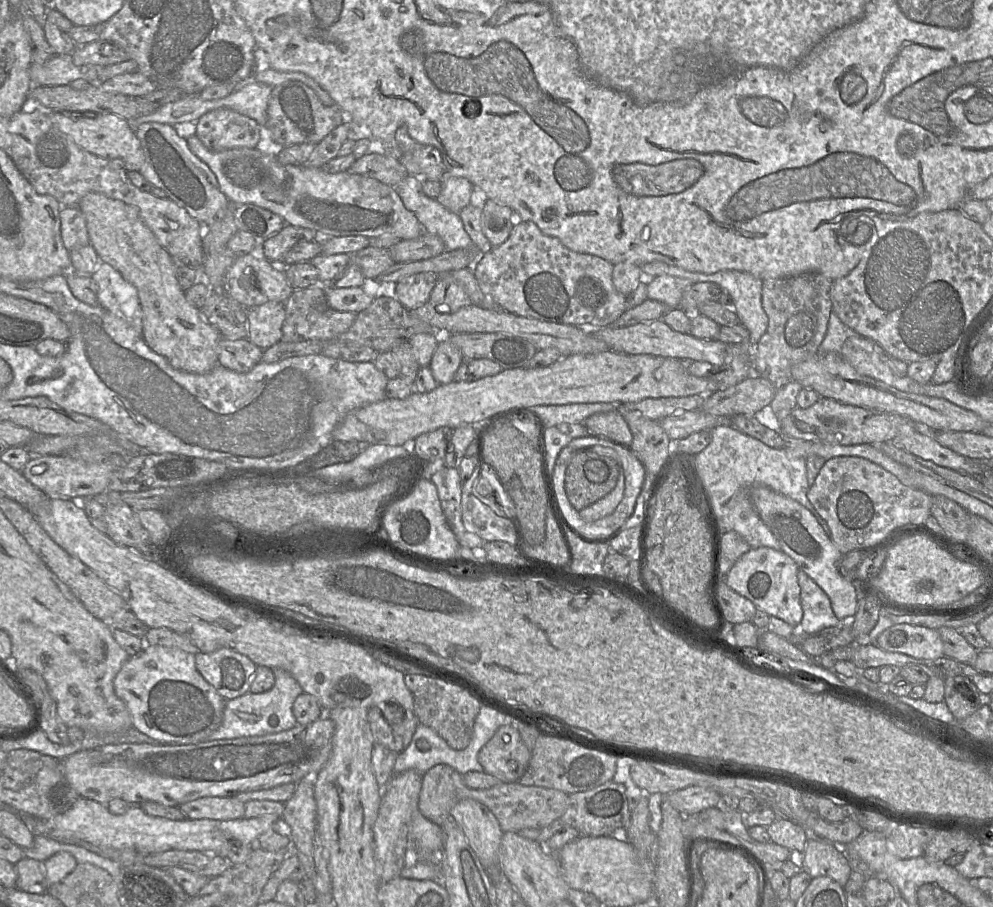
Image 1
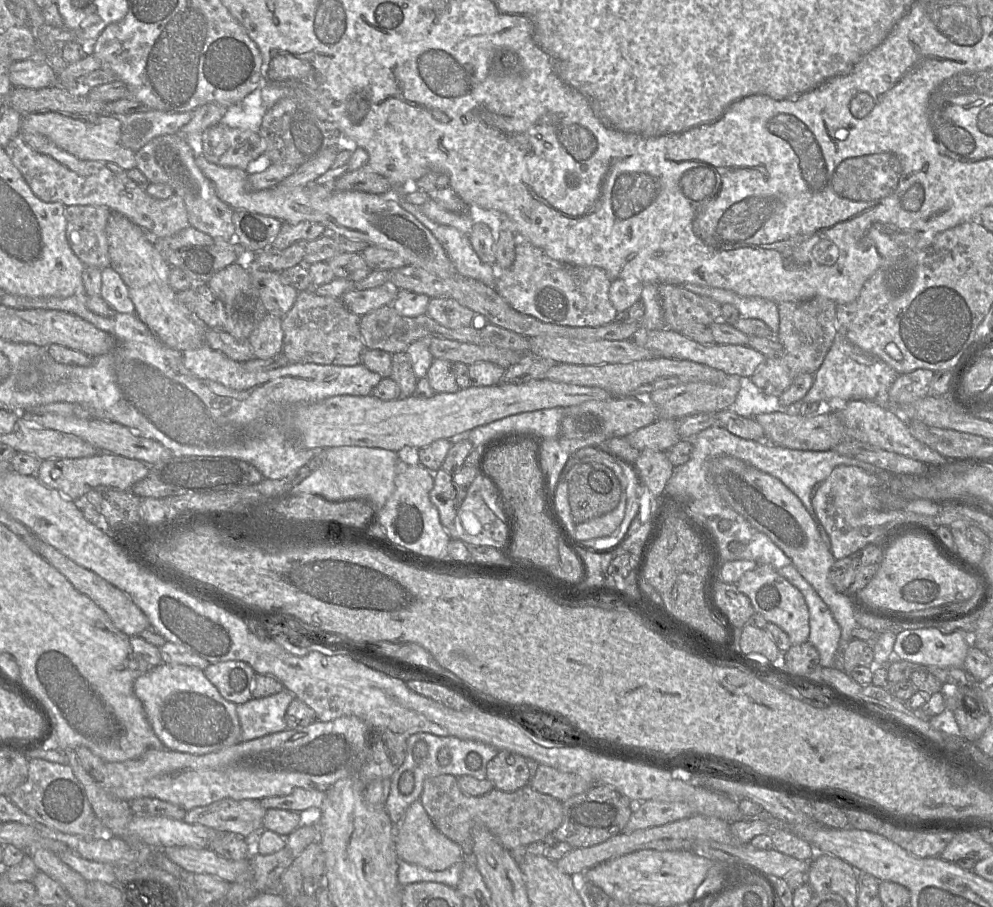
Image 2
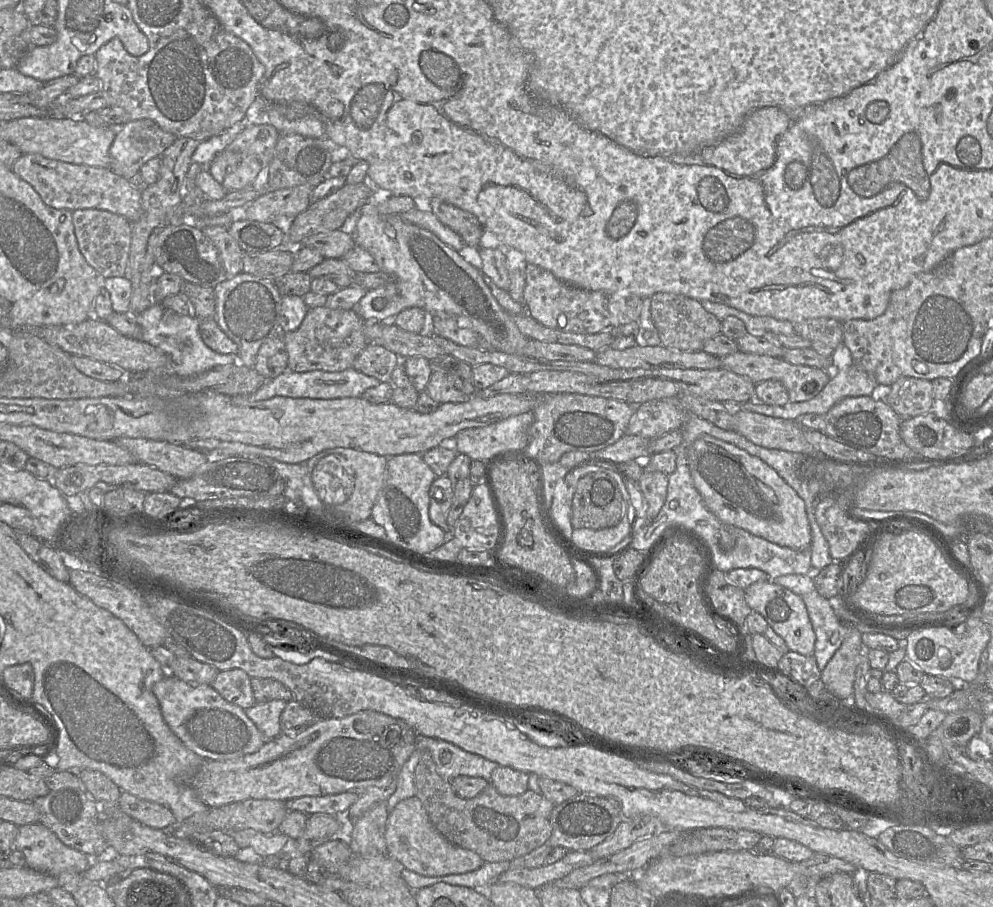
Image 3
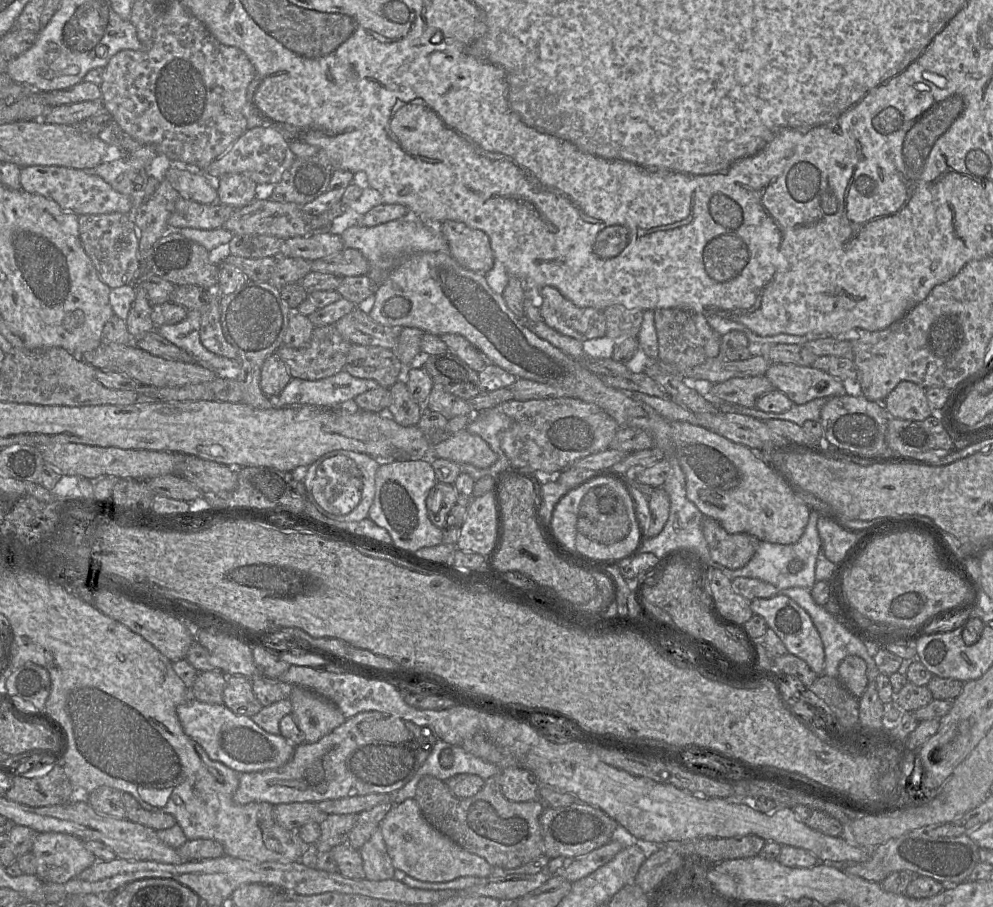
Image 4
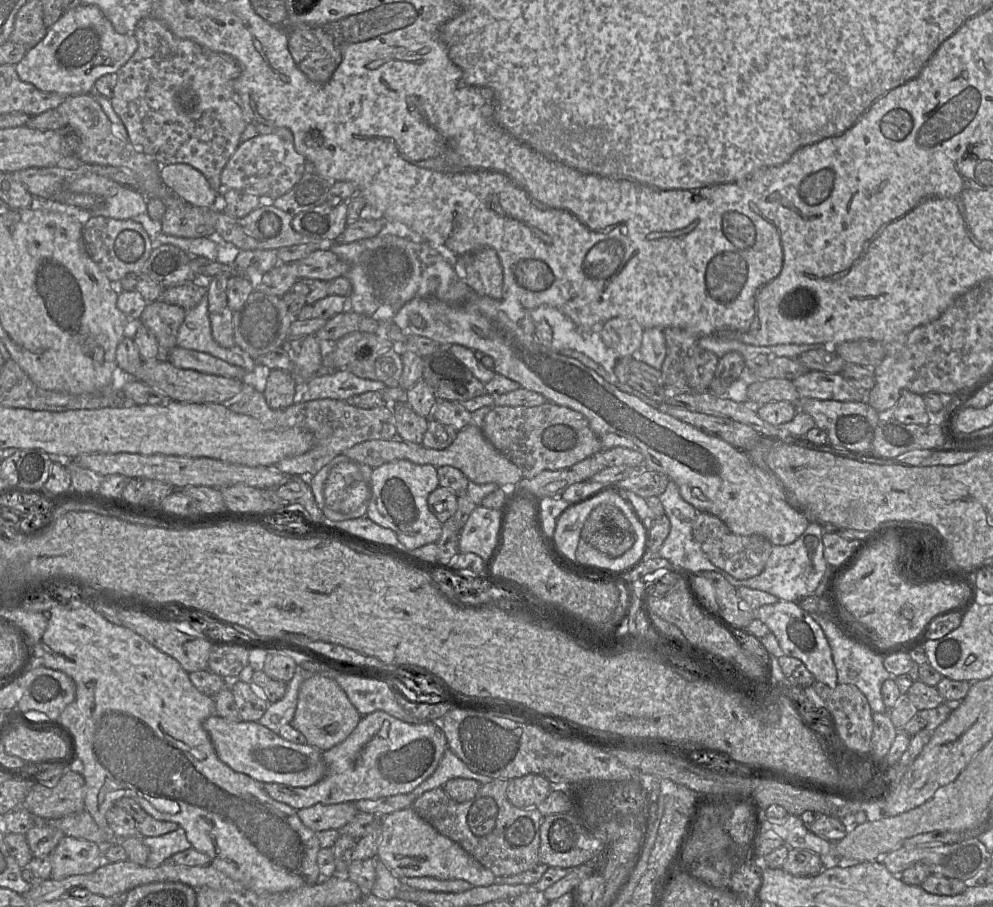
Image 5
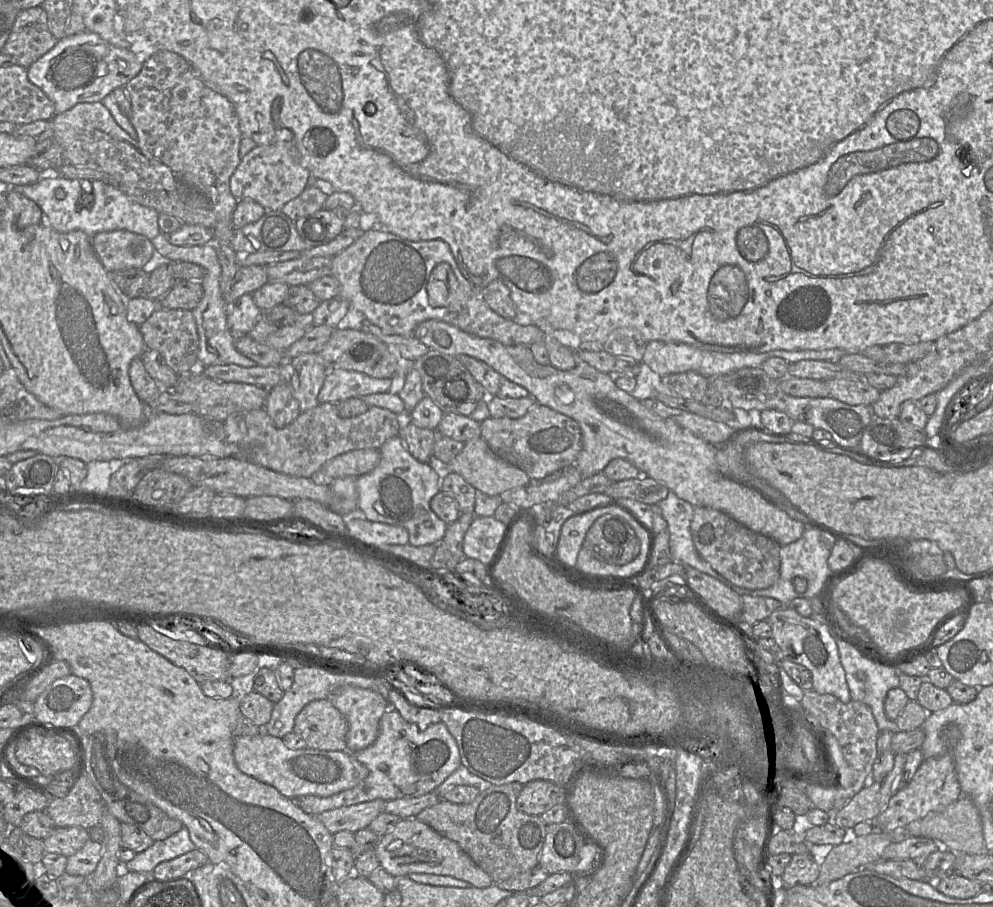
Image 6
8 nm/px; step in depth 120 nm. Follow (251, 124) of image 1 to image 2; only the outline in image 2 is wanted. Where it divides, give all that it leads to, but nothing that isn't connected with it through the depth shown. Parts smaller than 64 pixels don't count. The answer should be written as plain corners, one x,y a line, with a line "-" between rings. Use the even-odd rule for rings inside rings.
221,122
207,128
201,134
203,155
207,161
226,167
247,170
249,163
264,153
264,144
259,133
250,130
232,128

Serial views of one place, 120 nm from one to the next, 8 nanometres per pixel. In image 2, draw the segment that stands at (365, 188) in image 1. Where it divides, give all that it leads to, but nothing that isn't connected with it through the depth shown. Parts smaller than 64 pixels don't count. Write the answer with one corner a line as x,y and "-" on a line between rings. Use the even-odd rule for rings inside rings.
203,154
195,157
195,161
214,185
217,196
233,210
244,209
289,224
303,221
321,223
327,229
327,234
365,241
370,246
395,252
405,261
406,266
422,268
441,278
451,278
459,274
433,233
414,215
402,208
394,196
338,191
332,184
317,182
296,187
278,184
269,189
251,191
247,186
249,173
246,170
213,164
207,161

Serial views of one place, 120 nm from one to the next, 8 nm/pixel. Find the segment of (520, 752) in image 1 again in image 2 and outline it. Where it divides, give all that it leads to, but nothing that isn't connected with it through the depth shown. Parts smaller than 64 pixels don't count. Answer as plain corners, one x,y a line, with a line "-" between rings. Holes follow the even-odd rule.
502,750
487,764
486,779
495,789
511,793
529,784
526,758
520,754

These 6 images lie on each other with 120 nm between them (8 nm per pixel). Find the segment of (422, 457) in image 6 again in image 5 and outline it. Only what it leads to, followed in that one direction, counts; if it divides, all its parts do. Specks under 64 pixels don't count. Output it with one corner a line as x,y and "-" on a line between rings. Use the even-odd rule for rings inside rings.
403,400
390,404
400,440
422,444
428,427
428,419
416,414
409,404

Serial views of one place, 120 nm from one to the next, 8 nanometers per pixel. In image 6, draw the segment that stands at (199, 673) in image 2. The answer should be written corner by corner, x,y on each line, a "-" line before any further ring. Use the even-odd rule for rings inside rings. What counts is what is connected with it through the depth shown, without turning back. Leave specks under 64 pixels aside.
263,732
255,736
236,735
234,760
246,775
275,787
289,799
304,795
332,796
362,782
368,775
367,767
348,751
290,749
281,738

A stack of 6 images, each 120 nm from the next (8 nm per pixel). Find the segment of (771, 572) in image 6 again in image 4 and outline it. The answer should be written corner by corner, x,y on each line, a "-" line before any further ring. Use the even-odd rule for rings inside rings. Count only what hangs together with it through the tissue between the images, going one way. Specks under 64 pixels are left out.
708,516
702,519
702,532
711,559
731,570
744,567
760,544
760,540
753,535
728,533
718,521

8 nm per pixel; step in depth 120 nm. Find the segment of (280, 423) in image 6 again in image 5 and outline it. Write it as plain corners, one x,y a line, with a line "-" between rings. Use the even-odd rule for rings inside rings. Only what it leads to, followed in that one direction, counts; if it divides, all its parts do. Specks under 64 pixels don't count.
272,369
263,394
271,408
284,409
298,401
298,383
291,372

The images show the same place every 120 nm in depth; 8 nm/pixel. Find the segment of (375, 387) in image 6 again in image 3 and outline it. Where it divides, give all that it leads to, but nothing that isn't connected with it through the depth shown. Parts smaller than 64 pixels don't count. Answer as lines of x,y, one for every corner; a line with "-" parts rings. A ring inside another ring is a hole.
350,367
339,372
314,370
308,372
293,372
286,370
277,377
266,380
255,392
249,395
254,401
263,401
273,397
310,398
310,399
340,399
361,397
371,387
380,383
375,377
358,372

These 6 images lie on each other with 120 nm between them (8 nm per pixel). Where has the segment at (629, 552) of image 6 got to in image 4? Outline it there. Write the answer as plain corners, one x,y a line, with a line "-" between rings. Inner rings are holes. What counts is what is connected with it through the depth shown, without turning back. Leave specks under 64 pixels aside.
607,486
590,489
579,507
577,531
606,545
623,540
630,532
630,521
621,496

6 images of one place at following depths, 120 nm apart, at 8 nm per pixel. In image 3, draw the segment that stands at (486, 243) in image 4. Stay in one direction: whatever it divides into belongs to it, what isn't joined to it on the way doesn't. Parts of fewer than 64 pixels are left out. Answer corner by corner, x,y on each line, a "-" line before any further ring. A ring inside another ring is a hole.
438,197
429,201
434,215
447,227
456,232
467,245
467,250
477,251
483,228
478,218
472,213
448,204

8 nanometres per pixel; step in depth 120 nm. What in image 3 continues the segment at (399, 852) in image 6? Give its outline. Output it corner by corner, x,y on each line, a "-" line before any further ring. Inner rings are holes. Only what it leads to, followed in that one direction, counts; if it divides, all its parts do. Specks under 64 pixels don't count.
411,797
399,802
388,814
385,841
387,855
421,876
463,874
480,868
484,861
475,852
449,842
431,823
421,801

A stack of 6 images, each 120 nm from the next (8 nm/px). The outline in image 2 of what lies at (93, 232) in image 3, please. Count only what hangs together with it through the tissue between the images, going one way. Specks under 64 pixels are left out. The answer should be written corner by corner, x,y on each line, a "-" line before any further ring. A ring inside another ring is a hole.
65,206
67,241
85,266
110,267
106,226
111,211
103,206

